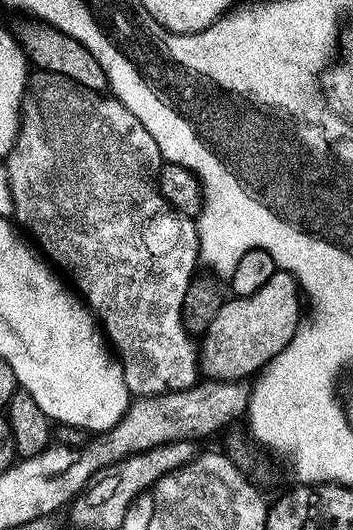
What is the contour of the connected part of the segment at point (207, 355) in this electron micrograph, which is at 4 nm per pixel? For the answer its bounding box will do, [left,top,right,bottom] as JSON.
[197,269,301,381]

